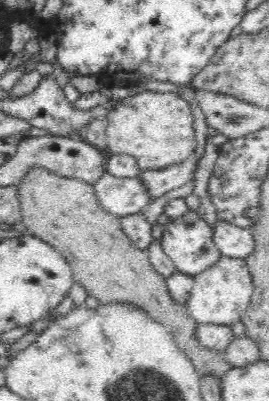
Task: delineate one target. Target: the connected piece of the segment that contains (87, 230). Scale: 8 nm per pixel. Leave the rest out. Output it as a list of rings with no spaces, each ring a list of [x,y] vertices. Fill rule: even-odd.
[[[34,167],[26,171],[19,182],[18,198],[26,233],[46,241],[67,259],[73,280],[85,287],[87,295],[95,297],[102,305],[126,302],[143,309],[171,331],[176,343],[182,345],[182,341],[186,341],[182,350],[192,360],[198,375],[217,375],[221,380],[226,371],[233,368],[222,352],[201,347],[196,339],[190,345],[190,335],[184,337],[184,329],[192,329],[187,306],[170,297],[166,278],[152,268],[148,251],[136,248],[130,241],[122,230],[121,218],[102,209],[91,183]]]

